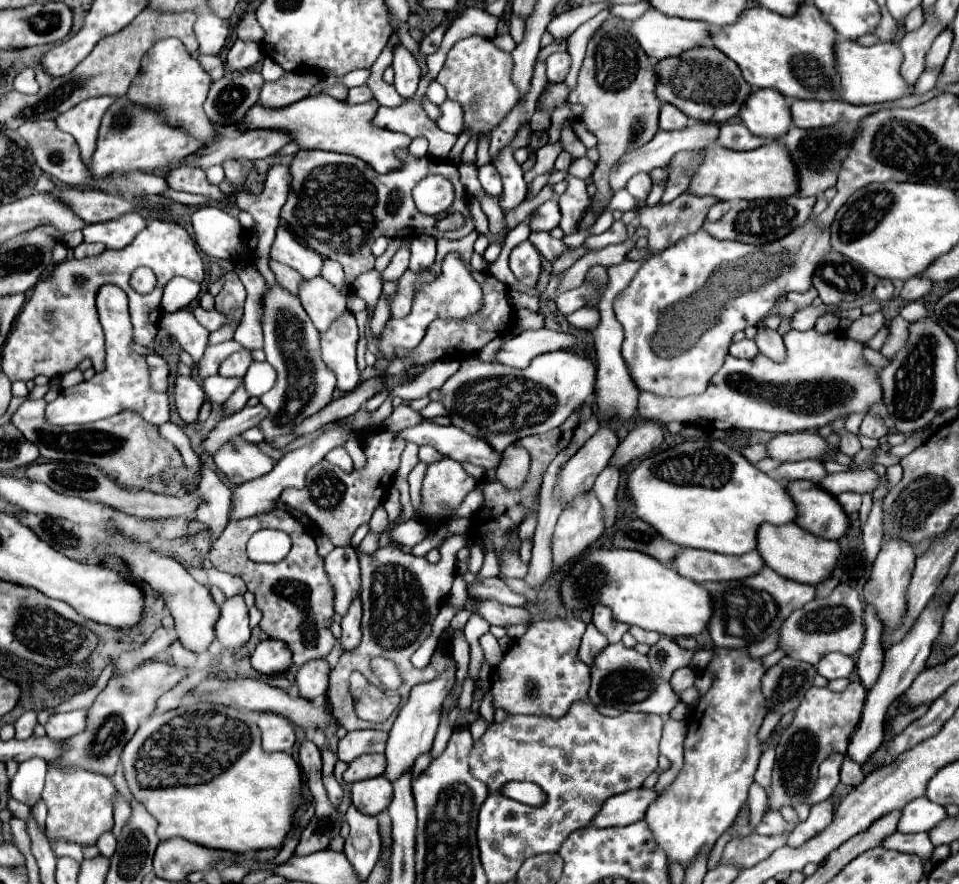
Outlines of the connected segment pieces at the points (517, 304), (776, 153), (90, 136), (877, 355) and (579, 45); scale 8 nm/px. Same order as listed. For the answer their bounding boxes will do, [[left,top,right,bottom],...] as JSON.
[[508,291,542,311],[690,141,798,203],[56,95,114,161],[863,345,890,369],[565,5,610,91]]

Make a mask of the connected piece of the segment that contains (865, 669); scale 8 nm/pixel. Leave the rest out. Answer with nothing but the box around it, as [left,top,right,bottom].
[856,603,884,689]

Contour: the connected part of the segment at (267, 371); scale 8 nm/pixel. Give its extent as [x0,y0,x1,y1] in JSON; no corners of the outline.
[244,361,276,397]

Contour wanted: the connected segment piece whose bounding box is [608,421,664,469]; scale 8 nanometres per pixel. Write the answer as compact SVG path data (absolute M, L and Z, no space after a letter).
M642 421L636 429L632 429L626 439L616 447L612 459L608 461L610 467L624 469L632 459L650 453L652 449L660 447L664 439L664 429L654 421Z

